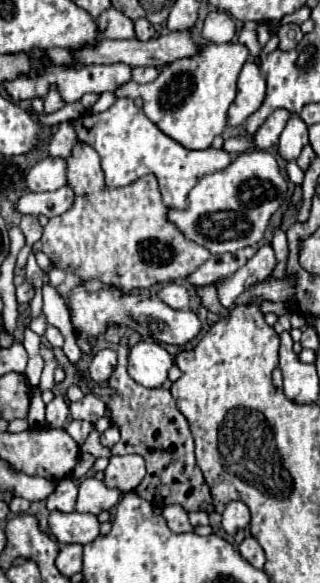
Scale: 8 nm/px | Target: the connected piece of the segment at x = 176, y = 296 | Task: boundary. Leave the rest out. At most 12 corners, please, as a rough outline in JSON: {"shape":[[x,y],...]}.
{"shape":[[167,283],[157,297],[173,309],[189,305],[183,283]]}

